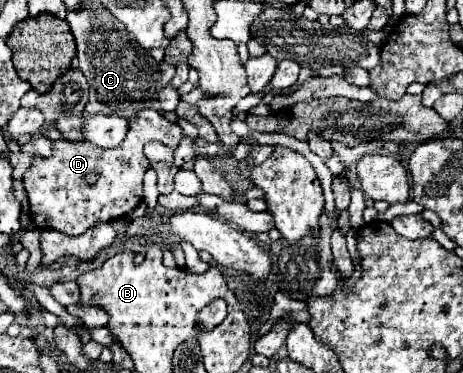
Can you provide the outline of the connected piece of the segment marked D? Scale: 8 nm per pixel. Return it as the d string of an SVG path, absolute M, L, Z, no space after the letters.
M142 110L130 120L128 136L122 146L104 150L90 142L54 142L50 158L36 156L24 174L24 188L30 202L30 220L38 228L58 230L70 236L86 232L94 222L112 222L128 216L142 202L142 176L150 162L142 152L146 142L158 140L176 148L182 138L182 128L166 120L156 110Z

